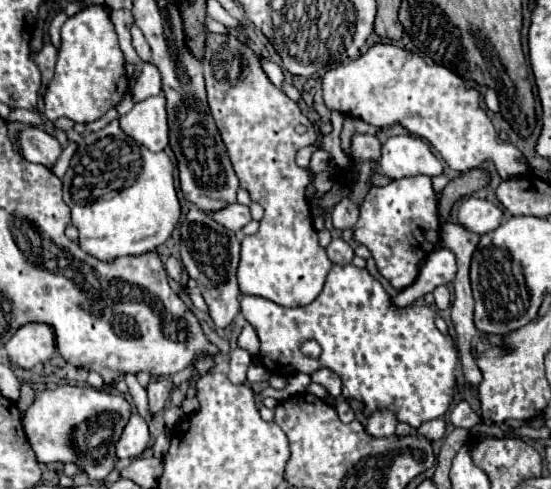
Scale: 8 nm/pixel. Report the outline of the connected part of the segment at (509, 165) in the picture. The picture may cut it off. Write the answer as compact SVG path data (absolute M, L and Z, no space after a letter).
M373 44L365 56L359 56L357 60L351 60L347 64L339 64L337 68L331 68L321 78L321 90L327 110L337 110L345 116L361 118L373 126L391 126L401 124L411 134L417 134L443 156L443 160L457 172L467 172L473 168L479 168L485 160L491 160L503 180L529 174L529 168L521 162L517 162L523 154L515 146L501 146L497 142L497 132L487 116L487 112L479 106L481 98L475 90L467 90L465 82L453 74L451 70L443 66L427 66L423 58L409 50L401 50L395 44Z

